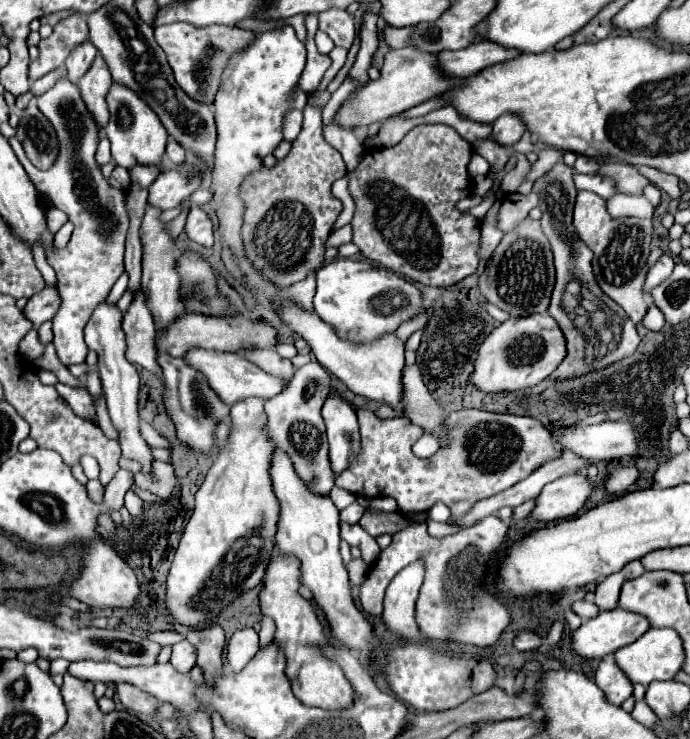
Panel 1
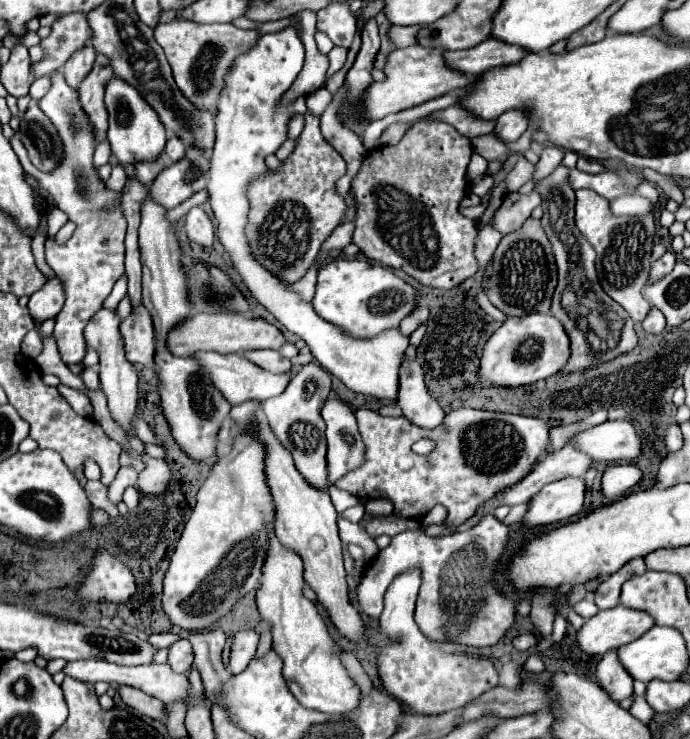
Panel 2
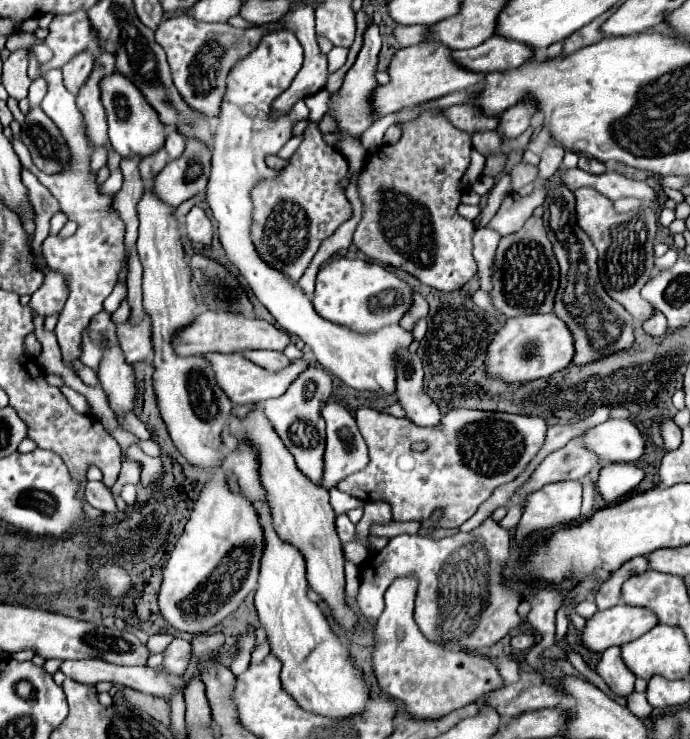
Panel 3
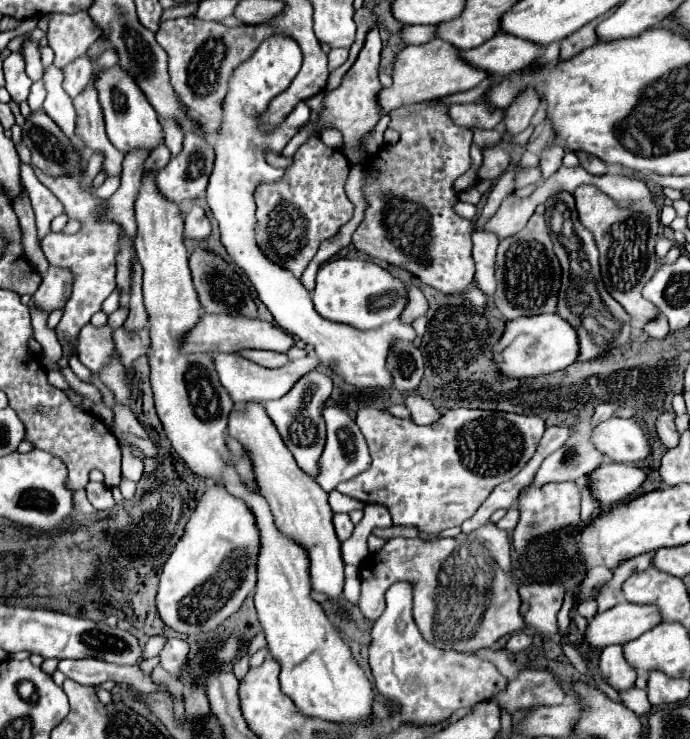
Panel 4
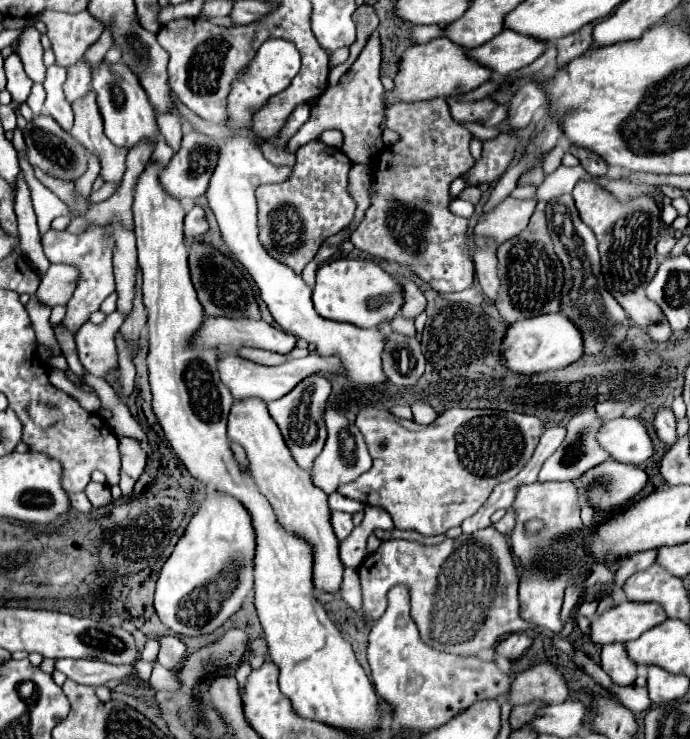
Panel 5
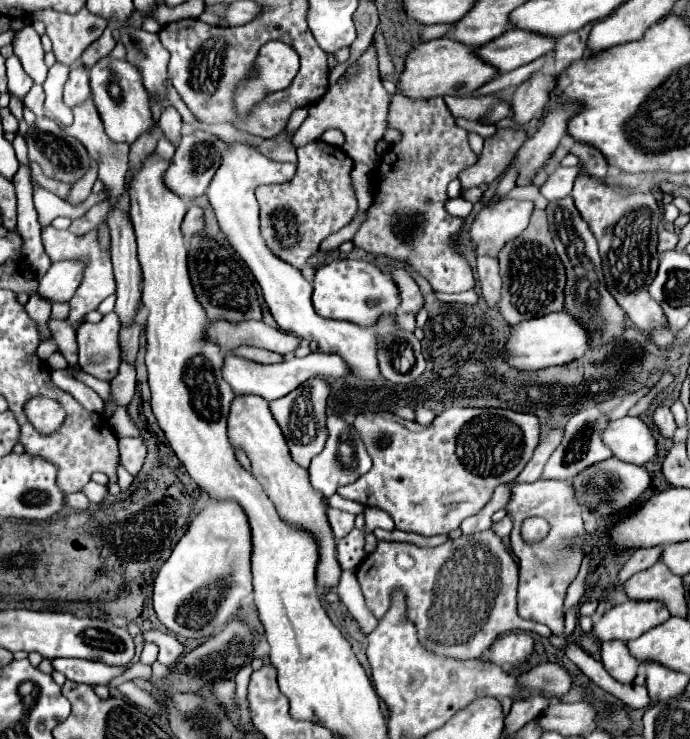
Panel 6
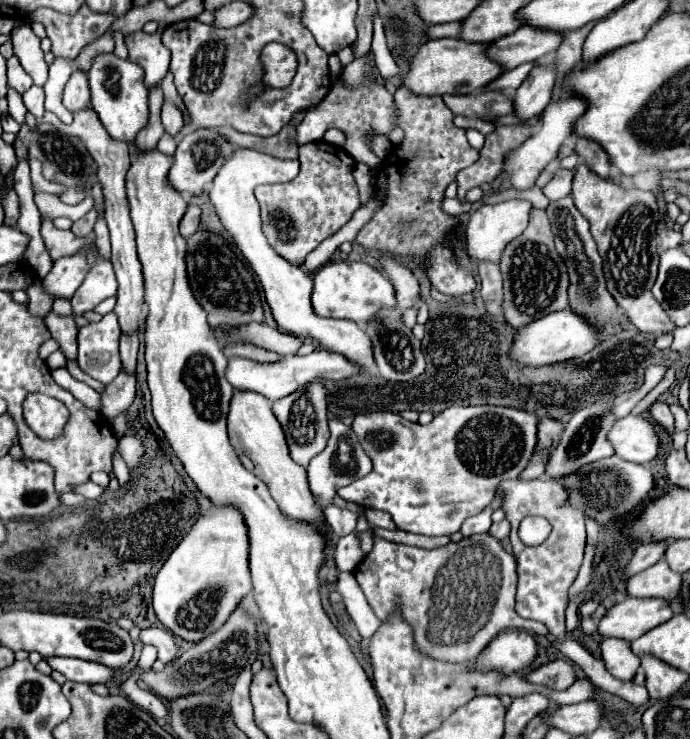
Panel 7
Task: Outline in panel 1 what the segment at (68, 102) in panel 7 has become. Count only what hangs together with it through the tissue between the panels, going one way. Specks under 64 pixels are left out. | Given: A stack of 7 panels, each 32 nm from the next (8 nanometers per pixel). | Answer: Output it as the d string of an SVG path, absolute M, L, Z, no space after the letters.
M84 40L84 44L78 44L72 50L72 56L68 56L68 60L64 64L68 70L68 78L72 82L78 82L84 76L84 72L90 68L94 56L96 56L96 48L92 48L90 40Z

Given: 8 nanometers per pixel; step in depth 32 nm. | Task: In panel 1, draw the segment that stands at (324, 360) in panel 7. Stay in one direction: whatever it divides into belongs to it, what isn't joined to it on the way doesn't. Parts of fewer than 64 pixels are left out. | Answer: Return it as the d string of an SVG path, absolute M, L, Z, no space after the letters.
M192 348L192 352L188 352L188 356L184 356L184 360L186 360L186 364L192 364L192 368L196 368L198 372L204 374L204 378L208 380L208 386L228 406L232 406L234 402L240 402L244 398L250 398L250 396L272 398L272 396L280 394L284 388L282 380L266 374L250 360L244 360L244 356L240 356L238 352L228 354L228 352L208 352L206 348Z

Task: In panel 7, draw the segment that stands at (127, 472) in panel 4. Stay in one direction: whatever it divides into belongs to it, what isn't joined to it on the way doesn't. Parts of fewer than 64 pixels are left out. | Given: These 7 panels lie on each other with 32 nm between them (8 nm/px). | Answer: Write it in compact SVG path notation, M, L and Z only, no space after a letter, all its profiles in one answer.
M124 436L124 438L120 438L118 448L120 448L120 454L122 454L124 462L128 464L130 472L134 472L142 464L142 456L144 456L142 440L136 436Z

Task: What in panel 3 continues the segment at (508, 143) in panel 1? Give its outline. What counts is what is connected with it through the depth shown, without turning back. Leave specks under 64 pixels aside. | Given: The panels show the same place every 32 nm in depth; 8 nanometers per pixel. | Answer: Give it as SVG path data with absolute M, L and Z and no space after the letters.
M524 100L524 102L516 104L514 108L508 108L500 116L500 124L498 124L502 138L508 138L508 140L518 138L530 126L530 118L534 112L536 112L536 106L530 100Z

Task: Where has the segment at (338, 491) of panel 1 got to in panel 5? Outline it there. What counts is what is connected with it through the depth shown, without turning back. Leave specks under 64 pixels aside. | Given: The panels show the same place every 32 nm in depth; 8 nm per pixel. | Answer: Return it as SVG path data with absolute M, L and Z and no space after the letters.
M334 492L334 494L328 496L328 504L330 504L332 510L350 512L350 514L364 510L364 504L360 504L360 502L356 502L356 500L350 500L350 498L346 498L346 496L340 496L338 492Z

